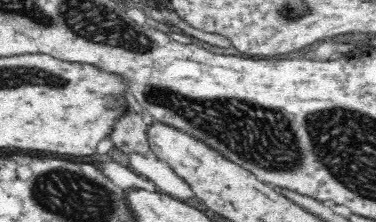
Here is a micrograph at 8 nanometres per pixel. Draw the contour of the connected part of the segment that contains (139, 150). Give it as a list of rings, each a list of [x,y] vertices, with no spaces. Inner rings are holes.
[[[128,105],[125,106],[123,116],[119,118],[113,130],[113,142],[118,150],[125,154],[142,154],[147,156],[151,151],[149,137],[147,137],[147,124],[141,115],[135,113]]]

